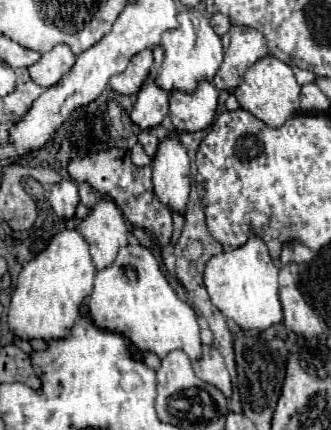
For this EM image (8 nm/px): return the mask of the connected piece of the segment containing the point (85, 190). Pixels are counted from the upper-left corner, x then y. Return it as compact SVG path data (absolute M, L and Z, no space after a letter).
M79 183L79 197L81 197L83 205L91 207L99 199L99 193L89 183Z

